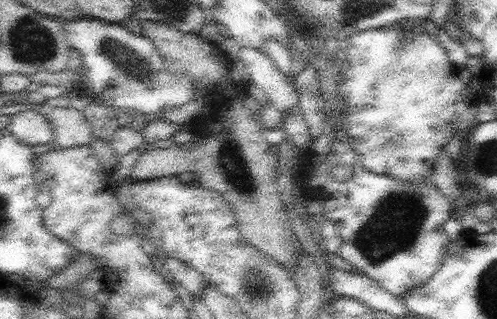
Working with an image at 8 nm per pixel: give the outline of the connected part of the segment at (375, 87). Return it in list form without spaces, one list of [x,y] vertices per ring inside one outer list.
[[[400,21],[387,27],[365,30],[364,32],[355,34],[348,39],[348,46],[343,55],[347,59],[347,66],[343,70],[344,84],[341,86],[341,90],[347,100],[345,131],[348,134],[350,144],[361,164],[364,165],[369,172],[391,176],[391,178],[399,180],[399,182],[419,182],[428,176],[432,178],[431,173],[433,172],[434,163],[436,163],[438,151],[444,149],[449,140],[454,138],[454,136],[459,136],[462,140],[470,137],[470,133],[472,133],[473,128],[477,124],[476,111],[478,110],[477,105],[480,100],[476,86],[460,78],[460,75],[458,75],[460,68],[450,62],[448,59],[448,51],[440,45],[436,35],[430,35],[424,32],[414,35],[411,40],[402,37],[404,36],[405,30],[414,28],[411,25],[412,23],[409,23],[409,21]]]

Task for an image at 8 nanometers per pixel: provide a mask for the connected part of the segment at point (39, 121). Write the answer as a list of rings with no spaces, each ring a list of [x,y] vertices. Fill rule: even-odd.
[[[27,109],[8,118],[10,121],[6,129],[10,129],[20,142],[38,146],[48,144],[52,140],[56,141],[56,133],[50,119],[38,109]]]

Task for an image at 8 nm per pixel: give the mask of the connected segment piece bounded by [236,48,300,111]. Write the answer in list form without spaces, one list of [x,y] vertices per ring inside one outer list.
[[[241,48],[236,58],[243,62],[250,82],[265,93],[266,101],[276,109],[284,111],[300,106],[300,93],[292,77],[280,72],[270,55],[256,48]]]

